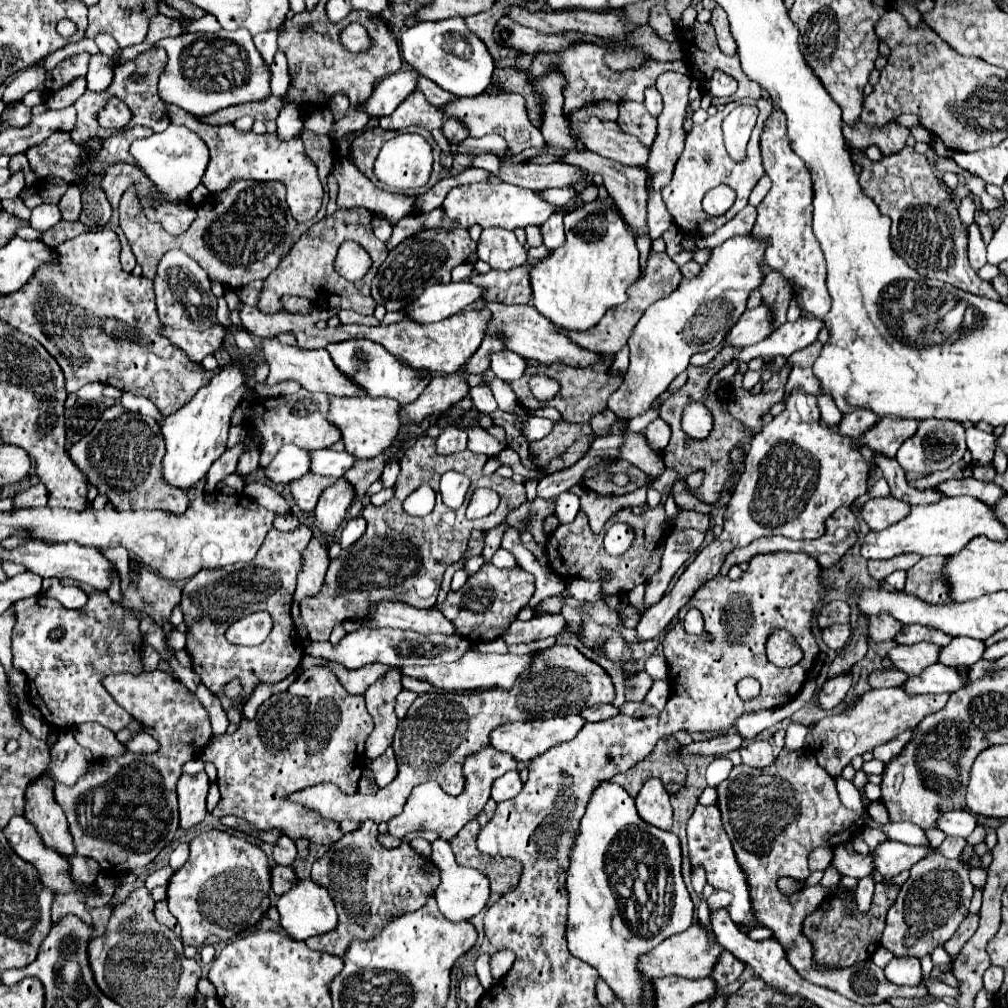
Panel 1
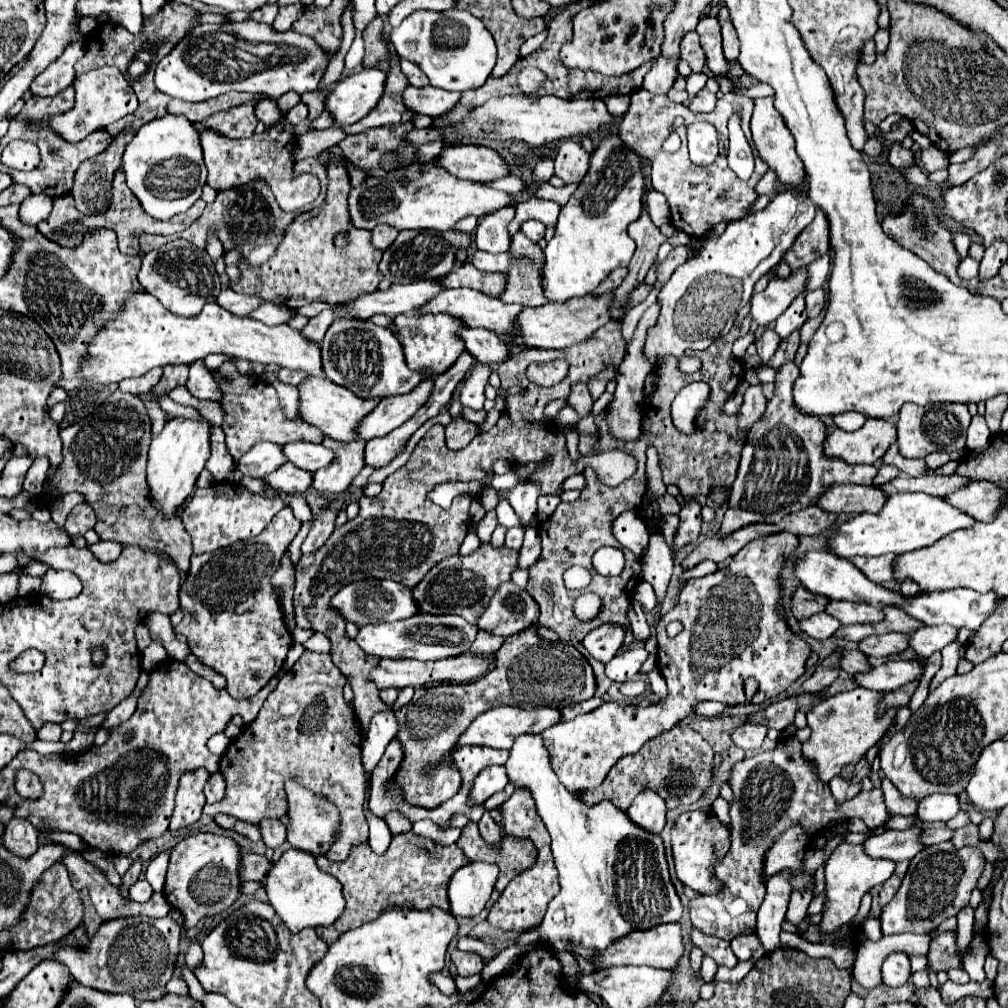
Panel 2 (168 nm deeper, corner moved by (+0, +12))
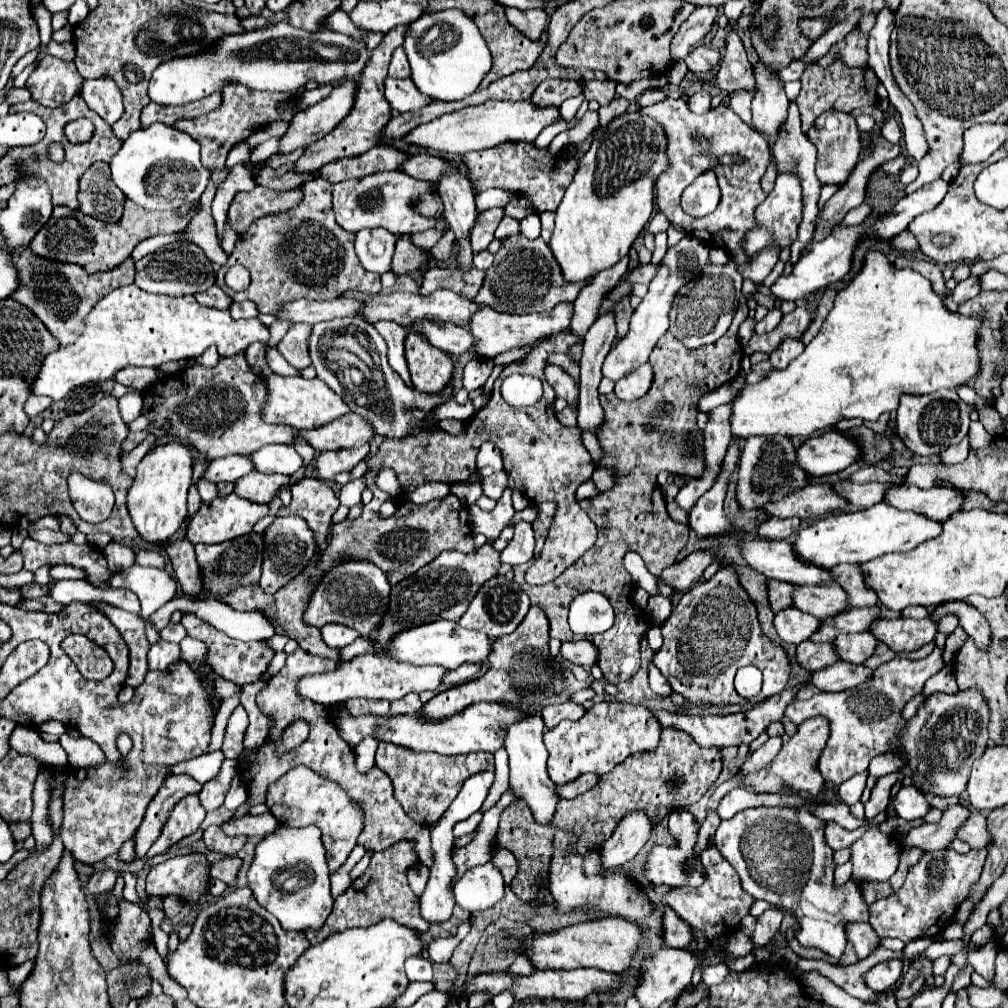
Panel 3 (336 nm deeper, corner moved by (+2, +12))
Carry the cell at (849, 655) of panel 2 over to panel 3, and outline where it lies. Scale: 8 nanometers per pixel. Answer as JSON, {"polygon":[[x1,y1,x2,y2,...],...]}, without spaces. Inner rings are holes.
{"polygon":[[807,640,797,646,797,660,801,666,815,672,815,670,823,670,823,666,831,666,831,662,837,662,841,658,839,654,835,654,835,646,813,644,811,640]]}

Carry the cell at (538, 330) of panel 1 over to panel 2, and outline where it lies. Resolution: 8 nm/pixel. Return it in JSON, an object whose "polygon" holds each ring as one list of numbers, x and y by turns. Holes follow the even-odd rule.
{"polygon":[[451,288,451,290,443,290,441,294,433,296,429,302,425,302,417,314,449,314,453,318,457,318,459,322,463,322,463,326,467,328,487,328,493,330,497,334,505,334,509,322,521,312,521,306,517,304,503,304,497,296,487,296,481,294,479,290,473,288]]}

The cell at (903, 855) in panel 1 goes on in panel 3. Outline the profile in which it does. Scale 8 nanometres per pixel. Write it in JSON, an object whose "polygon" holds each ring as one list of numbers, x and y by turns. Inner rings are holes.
{"polygon":[[973,810,971,818,959,828,957,838,971,844,971,848,975,848,975,850,983,848,989,842,989,834,987,834,987,828,985,828,985,816,981,812]]}

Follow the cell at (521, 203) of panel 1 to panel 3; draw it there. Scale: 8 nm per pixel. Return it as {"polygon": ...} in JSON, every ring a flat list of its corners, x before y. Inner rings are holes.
{"polygon":[[401,170,393,172,377,172,369,174,357,180,339,182,333,186,333,210,339,226,347,232,359,232,363,228,379,228,391,230,391,234,415,234,435,228,439,218,427,218,421,216,415,206,419,204,419,198,425,194,437,194,437,184,423,182,417,178,411,178,409,174,403,174]]}

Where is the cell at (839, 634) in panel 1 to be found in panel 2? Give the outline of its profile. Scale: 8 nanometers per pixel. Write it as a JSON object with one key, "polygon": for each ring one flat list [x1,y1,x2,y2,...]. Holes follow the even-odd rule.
{"polygon":[[819,612,819,614,813,614,811,618,803,618,799,620,799,630,815,640,827,640,835,634,835,630,841,626,835,618,829,618,829,614,825,612]]}

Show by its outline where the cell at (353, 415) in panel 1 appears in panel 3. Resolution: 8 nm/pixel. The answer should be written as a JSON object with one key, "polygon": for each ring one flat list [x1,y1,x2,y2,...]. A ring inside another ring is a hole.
{"polygon":[[271,374,267,382,269,400,263,408,263,418,269,424,287,424,295,430,315,430,315,426,323,426,323,422,333,422,333,418,341,418,349,414,349,406,319,378,305,380,301,376,279,376]]}

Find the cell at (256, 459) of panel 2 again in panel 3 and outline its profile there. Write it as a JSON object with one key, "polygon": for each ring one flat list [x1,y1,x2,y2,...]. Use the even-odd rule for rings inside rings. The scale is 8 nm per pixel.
{"polygon":[[235,454,235,456,225,456,225,458,217,458,209,464,207,472,203,474,203,478,219,484,219,482,237,482,239,478,247,476,249,472,253,472,255,466,251,466,251,456,245,454]]}

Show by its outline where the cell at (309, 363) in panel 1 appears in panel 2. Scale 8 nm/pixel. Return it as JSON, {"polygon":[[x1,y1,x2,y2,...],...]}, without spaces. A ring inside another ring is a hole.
{"polygon":[[133,292,123,300,123,306,121,306,117,318,105,322,105,326,87,344,85,360,81,364,81,370,77,372,77,378,85,380,85,382,113,384,113,382,121,382,125,378,143,376,155,366,167,366,167,364,187,364,189,366,197,360,203,360,209,354,225,354,225,356,243,358,243,360,251,360,251,362,259,362,259,364,277,364,277,366,283,366,289,370,303,370,311,376,323,374,321,348,313,346,313,342,305,342,305,338,301,338,301,332,289,328,287,324,267,326,267,324,253,320,249,316,241,318,231,312,225,312,225,308,217,306,217,302,205,304,197,316,189,316,189,318,175,316,149,292]]}

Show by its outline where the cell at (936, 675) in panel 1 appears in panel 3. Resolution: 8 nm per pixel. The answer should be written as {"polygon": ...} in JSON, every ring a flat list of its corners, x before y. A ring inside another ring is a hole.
{"polygon":[[835,662,829,668,823,668,819,672,811,674,811,684,815,684,823,692,843,692,849,688,855,688,863,682,869,682,873,678,873,670,863,664,851,664,851,662]]}

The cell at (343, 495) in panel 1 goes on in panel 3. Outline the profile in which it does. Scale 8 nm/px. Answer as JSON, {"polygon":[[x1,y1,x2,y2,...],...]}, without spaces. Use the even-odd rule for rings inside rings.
{"polygon":[[369,444,353,450,325,450,317,458,316,469,317,476,324,481,334,480,339,472,353,470,359,460,363,460,369,452]]}

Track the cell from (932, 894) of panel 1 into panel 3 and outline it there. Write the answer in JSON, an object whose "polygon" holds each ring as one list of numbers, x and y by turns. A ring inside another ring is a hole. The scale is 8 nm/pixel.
{"polygon":[[943,848,937,852,925,852,923,858,909,870,905,884,885,900,877,900,869,906,869,924,879,938,899,938,905,944,943,932,959,902,967,898,967,890,979,878,985,864,987,850,971,850,969,854,959,854,953,848]]}

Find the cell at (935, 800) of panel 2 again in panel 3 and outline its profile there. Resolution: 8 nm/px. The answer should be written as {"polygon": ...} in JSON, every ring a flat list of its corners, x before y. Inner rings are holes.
{"polygon":[[903,786,897,792,895,800,891,798,891,802,903,820,919,820,931,810,931,804,923,796,923,792,919,792,915,786]]}

